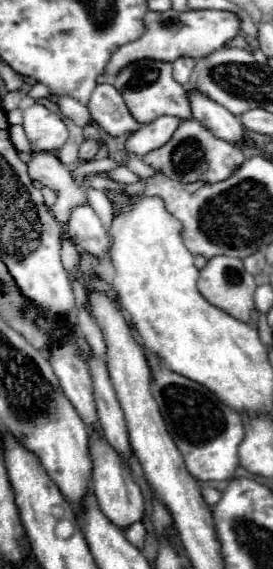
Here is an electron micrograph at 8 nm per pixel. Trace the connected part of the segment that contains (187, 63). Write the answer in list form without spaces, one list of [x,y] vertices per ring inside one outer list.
[[[179,57],[179,59],[173,61],[173,77],[181,85],[185,85],[189,81],[189,75],[191,75],[193,67],[195,67],[195,59],[191,59],[191,57]]]

